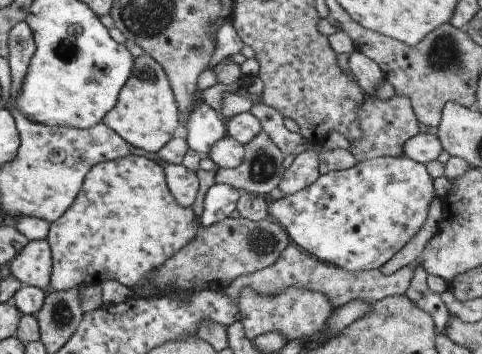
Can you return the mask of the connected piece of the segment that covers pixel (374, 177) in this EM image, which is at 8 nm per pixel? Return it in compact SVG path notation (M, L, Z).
M404 156L379 157L377 160L357 162L348 169L319 175L303 190L286 195L280 200L269 200L266 216L284 230L295 246L316 256L321 262L346 271L379 270L424 224L428 202L432 202L434 196L433 179L426 173L424 165Z

